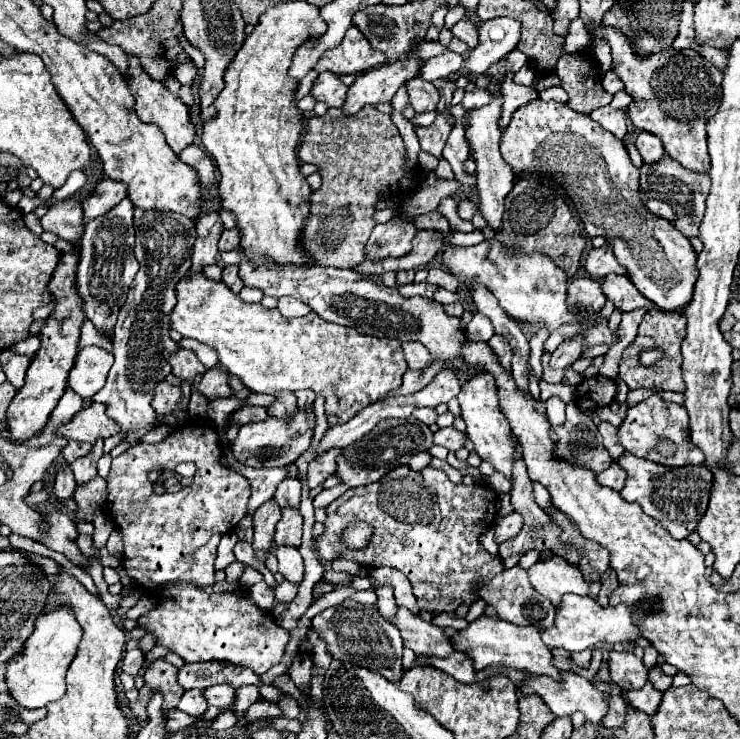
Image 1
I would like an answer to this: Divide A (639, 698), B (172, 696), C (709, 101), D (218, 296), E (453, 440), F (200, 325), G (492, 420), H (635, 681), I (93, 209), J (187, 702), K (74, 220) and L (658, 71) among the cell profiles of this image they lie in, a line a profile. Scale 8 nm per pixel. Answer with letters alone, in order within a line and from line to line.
A
B
C L
D F
E
G
H
I
J
K

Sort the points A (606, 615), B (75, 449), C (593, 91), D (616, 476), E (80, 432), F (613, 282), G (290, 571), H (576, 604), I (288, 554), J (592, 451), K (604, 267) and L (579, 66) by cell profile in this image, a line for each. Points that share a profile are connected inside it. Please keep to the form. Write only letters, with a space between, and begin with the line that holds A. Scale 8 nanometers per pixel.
A H
B
C L
D
E
F
G I
J
K

